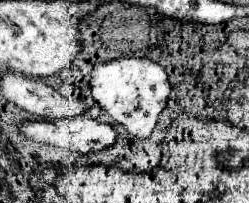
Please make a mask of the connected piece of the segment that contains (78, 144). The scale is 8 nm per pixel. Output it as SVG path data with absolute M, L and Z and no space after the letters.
M90 116L62 118L56 122L24 122L20 132L24 132L30 140L60 146L80 154L104 150L118 140L118 134L110 124L98 122Z

